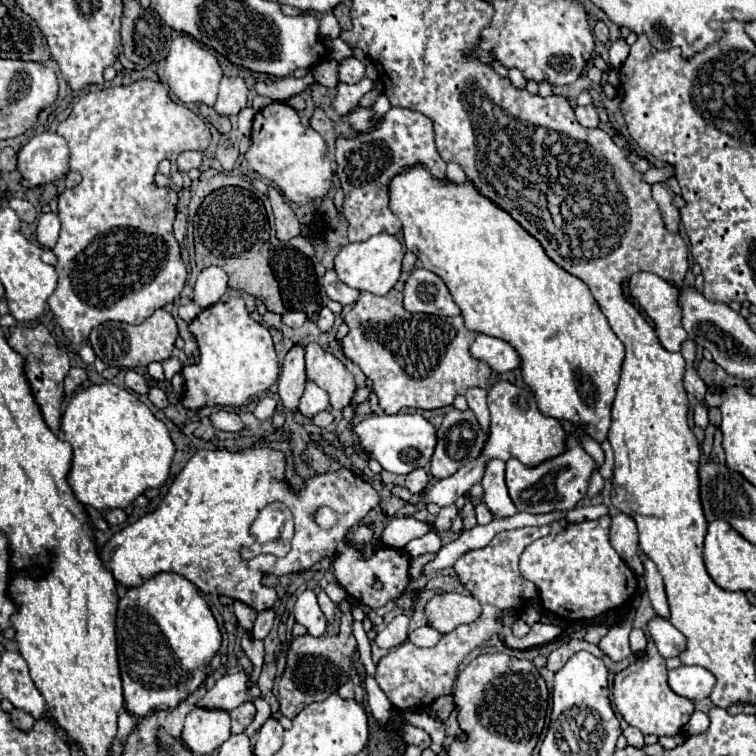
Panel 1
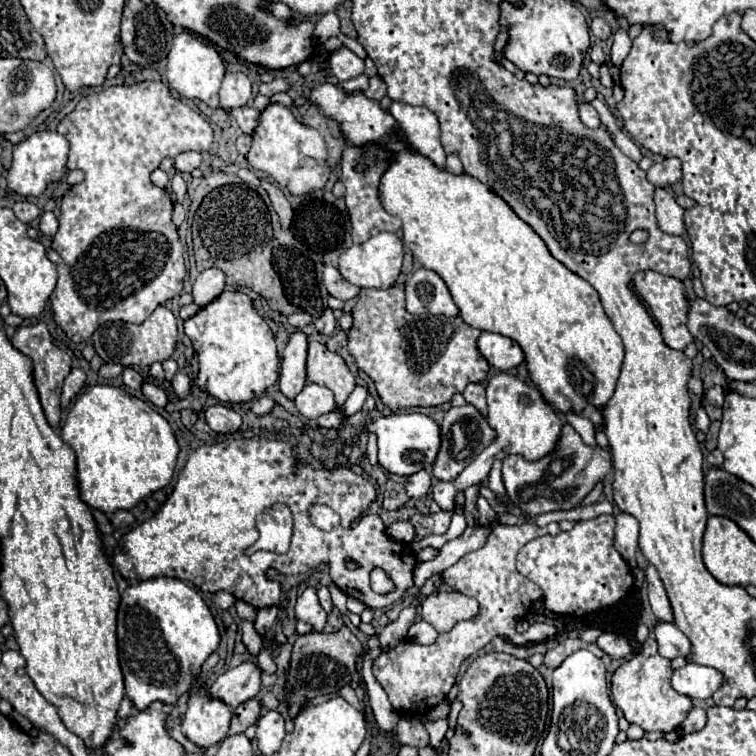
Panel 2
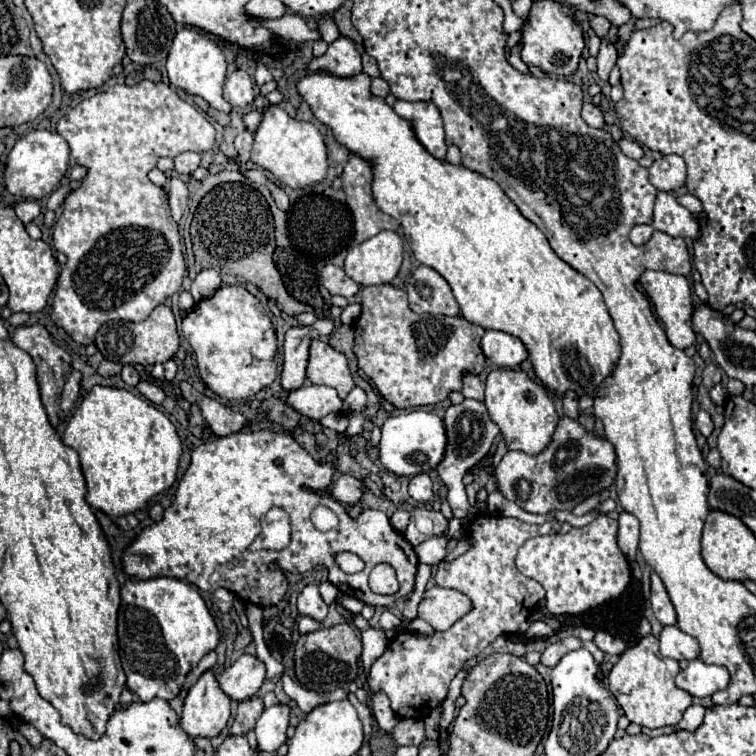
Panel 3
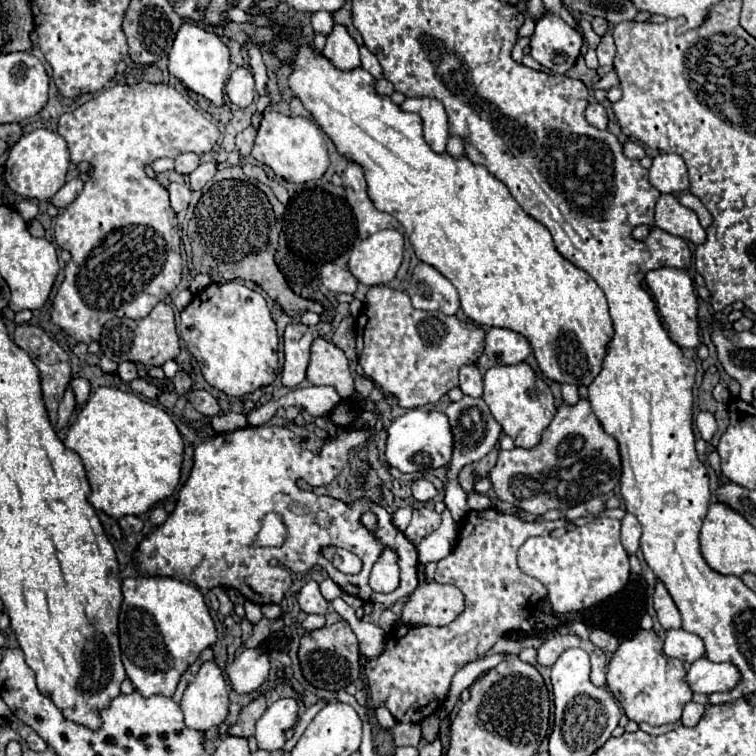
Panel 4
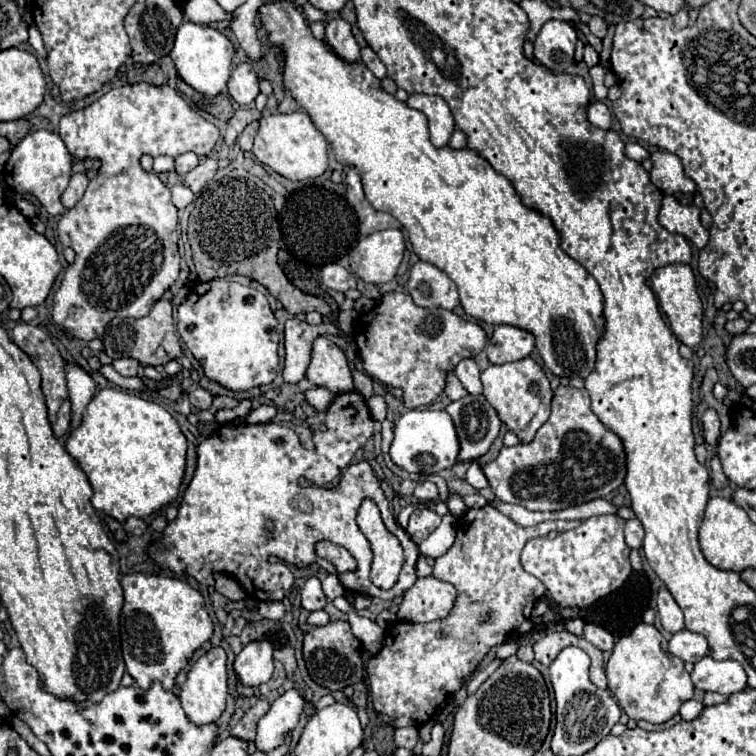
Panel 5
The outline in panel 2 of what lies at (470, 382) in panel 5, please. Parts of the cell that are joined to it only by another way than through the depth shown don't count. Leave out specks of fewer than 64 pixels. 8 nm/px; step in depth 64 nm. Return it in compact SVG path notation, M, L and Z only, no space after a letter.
M468 384L466 390L462 392L462 396L466 398L466 402L474 404L482 414L486 414L486 396L484 396L484 386L482 384Z

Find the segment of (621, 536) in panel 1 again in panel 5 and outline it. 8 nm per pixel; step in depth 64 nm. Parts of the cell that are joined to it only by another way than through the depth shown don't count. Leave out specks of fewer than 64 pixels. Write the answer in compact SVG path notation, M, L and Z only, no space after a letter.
M628 520L626 522L626 544L630 546L630 548L640 548L642 546L642 540L644 540L644 526L640 524L640 520Z

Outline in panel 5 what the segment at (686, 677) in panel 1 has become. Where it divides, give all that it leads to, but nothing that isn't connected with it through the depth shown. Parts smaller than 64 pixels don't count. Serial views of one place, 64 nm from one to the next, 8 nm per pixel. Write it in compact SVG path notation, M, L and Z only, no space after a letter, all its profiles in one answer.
M712 656L696 662L692 672L692 682L704 692L720 692L730 696L744 690L748 676L738 660L714 660Z

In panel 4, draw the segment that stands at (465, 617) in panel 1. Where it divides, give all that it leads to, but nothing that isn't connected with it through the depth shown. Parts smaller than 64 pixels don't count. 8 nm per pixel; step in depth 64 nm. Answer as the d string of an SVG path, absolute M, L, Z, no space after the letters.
M420 582L416 590L408 596L400 620L404 624L450 624L464 608L464 594L452 584L440 582Z

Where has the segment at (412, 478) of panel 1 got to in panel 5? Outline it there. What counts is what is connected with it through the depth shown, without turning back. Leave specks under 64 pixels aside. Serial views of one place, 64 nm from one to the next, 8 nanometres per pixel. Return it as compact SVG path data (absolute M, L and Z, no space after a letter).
M422 480L416 484L416 490L414 490L414 496L420 500L420 502L430 502L434 498L438 498L438 488L434 482L428 482L428 480Z

